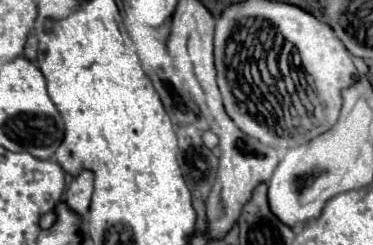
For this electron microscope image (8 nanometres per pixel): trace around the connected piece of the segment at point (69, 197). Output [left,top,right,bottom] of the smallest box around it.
[64,170,92,216]

